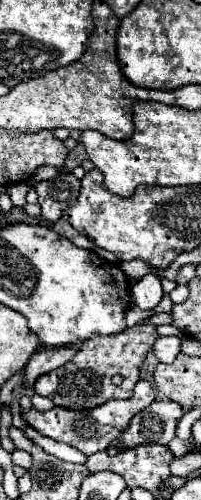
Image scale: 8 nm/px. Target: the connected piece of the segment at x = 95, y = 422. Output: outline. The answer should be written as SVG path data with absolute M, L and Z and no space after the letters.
M139 380L135 384L133 396L127 398L127 400L105 402L103 406L93 408L93 410L53 408L53 410L47 410L47 412L39 412L39 410L31 408L27 414L23 414L23 420L43 436L49 436L57 442L65 442L65 444L69 444L69 446L85 452L85 454L95 454L95 452L107 450L121 436L121 432L127 430L127 426L131 424L131 418L135 414L139 414L139 410L147 408L155 398L157 398L155 388L147 380Z

